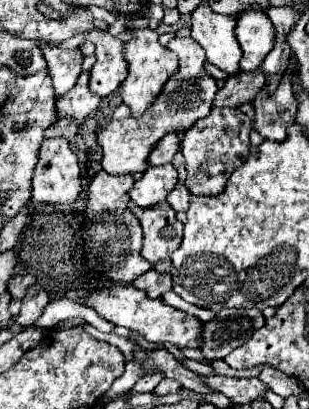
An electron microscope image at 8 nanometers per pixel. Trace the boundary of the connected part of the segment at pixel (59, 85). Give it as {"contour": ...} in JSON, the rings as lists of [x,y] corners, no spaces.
{"contour":[[[41,42],[39,46],[41,46],[43,56],[47,60],[55,94],[57,94],[57,98],[61,98],[65,92],[69,92],[75,86],[75,80],[81,74],[83,54],[79,50],[53,48],[45,42]]]}

